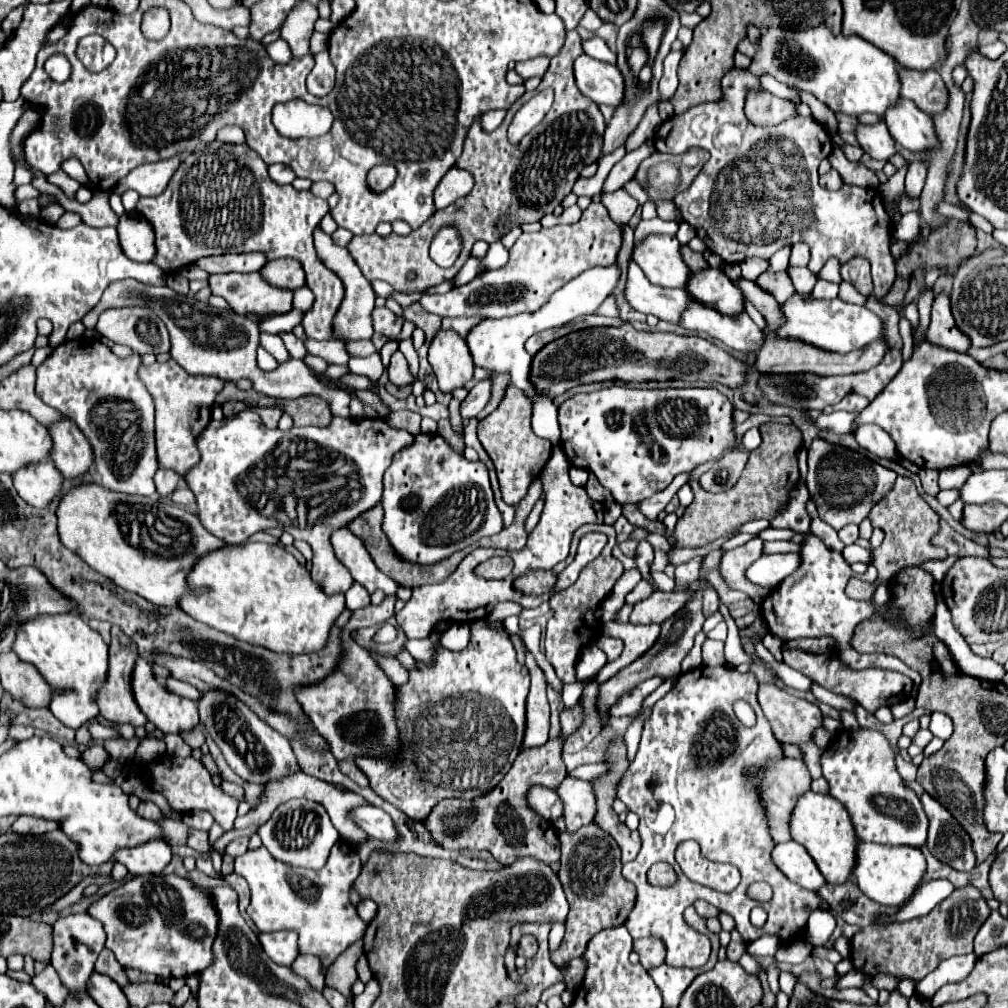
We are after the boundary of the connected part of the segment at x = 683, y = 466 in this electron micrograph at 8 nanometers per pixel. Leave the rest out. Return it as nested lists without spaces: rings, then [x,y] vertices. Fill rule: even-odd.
[[[609,387],[603,391],[595,391],[589,395],[575,395],[571,399],[567,399],[565,403],[559,405],[559,425],[561,425],[561,447],[569,459],[571,465],[581,467],[581,469],[589,469],[595,473],[595,477],[599,479],[599,483],[611,491],[614,501],[619,505],[623,503],[637,503],[643,501],[647,497],[651,497],[653,493],[665,489],[679,473],[691,473],[695,467],[715,461],[717,457],[721,457],[727,451],[733,449],[743,449],[737,447],[737,437],[735,437],[735,421],[733,421],[733,405],[731,401],[719,393],[715,387],[705,387],[705,389],[625,389],[625,387]]]

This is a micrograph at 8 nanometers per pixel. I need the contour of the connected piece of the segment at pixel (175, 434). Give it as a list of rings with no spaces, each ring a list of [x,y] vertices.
[[[173,359],[167,363],[153,363],[139,367],[139,379],[147,385],[155,401],[155,447],[157,447],[157,463],[161,469],[171,469],[177,475],[185,477],[195,463],[199,463],[197,435],[211,421],[211,407],[215,397],[223,389],[225,381],[215,379],[211,375],[191,375],[181,369]]]

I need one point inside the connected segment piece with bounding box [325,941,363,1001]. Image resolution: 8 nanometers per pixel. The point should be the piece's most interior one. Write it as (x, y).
(341, 975)

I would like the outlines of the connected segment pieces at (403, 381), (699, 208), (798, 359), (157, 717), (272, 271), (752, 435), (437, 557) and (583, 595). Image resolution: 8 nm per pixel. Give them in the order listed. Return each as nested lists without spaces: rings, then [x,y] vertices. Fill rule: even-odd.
[[[397,349],[391,357],[391,363],[389,363],[389,381],[393,385],[407,385],[407,383],[413,383],[413,377],[409,373],[409,367],[407,367],[407,361],[403,357],[403,353]]]
[[[733,67],[723,77],[723,99],[719,103],[695,105],[689,111],[667,119],[655,135],[655,149],[661,153],[679,155],[689,147],[703,147],[711,153],[711,159],[707,161],[707,165],[703,165],[691,187],[673,199],[677,209],[681,211],[683,219],[695,227],[697,237],[705,241],[709,251],[717,253],[725,263],[741,263],[749,257],[769,259],[773,253],[787,245],[807,243],[810,247],[807,267],[817,275],[831,257],[835,257],[839,263],[847,263],[855,255],[863,255],[871,261],[873,295],[875,299],[883,299],[883,295],[887,295],[887,291],[893,287],[897,271],[895,259],[889,251],[891,217],[883,209],[879,193],[875,189],[863,187],[841,187],[839,191],[823,189],[819,185],[817,165],[821,163],[819,155],[829,155],[833,149],[827,129],[813,117],[793,117],[775,127],[751,125],[743,113],[743,103],[745,91],[757,87],[759,79],[753,73]],[[795,155],[799,157],[799,175],[793,171],[793,167],[789,167],[789,163],[793,165]]]
[[[767,339],[767,343],[757,353],[757,371],[763,373],[817,373],[817,375],[849,375],[849,373],[861,373],[871,367],[875,367],[883,355],[885,355],[887,343],[875,341],[867,347],[861,347],[857,351],[851,351],[847,355],[823,351],[819,347],[811,347],[811,343],[799,343],[797,339]]]
[[[137,659],[137,663],[135,663],[135,669],[133,669],[133,693],[135,693],[135,701],[139,703],[139,709],[143,711],[143,715],[161,733],[183,733],[183,731],[191,731],[199,723],[199,715],[197,715],[195,703],[191,699],[185,699],[185,697],[169,693],[161,683],[157,683],[153,679],[151,665],[145,659]]]
[[[295,259],[269,261],[259,273],[263,273],[267,283],[273,283],[273,287],[287,287],[289,291],[293,291],[305,285],[303,267],[299,267],[299,261]]]
[[[751,427],[751,429],[743,435],[741,443],[743,443],[743,447],[745,447],[747,451],[757,449],[757,447],[759,447],[759,443],[761,443],[761,431],[759,431],[757,427]]]
[[[423,435],[415,437],[415,443],[397,451],[389,469],[383,477],[383,533],[391,541],[391,547],[399,559],[415,565],[431,565],[449,559],[453,553],[463,551],[465,547],[477,543],[481,537],[491,537],[503,531],[503,515],[493,501],[493,491],[489,483],[487,467],[481,461],[467,461],[457,455],[439,435]]]
[[[595,523],[595,525],[583,525],[575,533],[585,533],[585,531],[601,531],[609,537],[609,541],[603,547],[601,555],[583,567],[583,571],[579,573],[579,579],[569,589],[553,593],[549,599],[553,615],[551,615],[551,619],[547,623],[547,631],[545,631],[545,655],[547,655],[547,661],[553,665],[557,677],[563,683],[575,683],[575,663],[577,663],[579,653],[601,635],[601,631],[599,631],[601,623],[597,617],[597,609],[601,607],[603,599],[607,599],[615,581],[623,573],[623,563],[613,557],[613,547],[617,545],[615,529],[605,523],[603,525]]]

